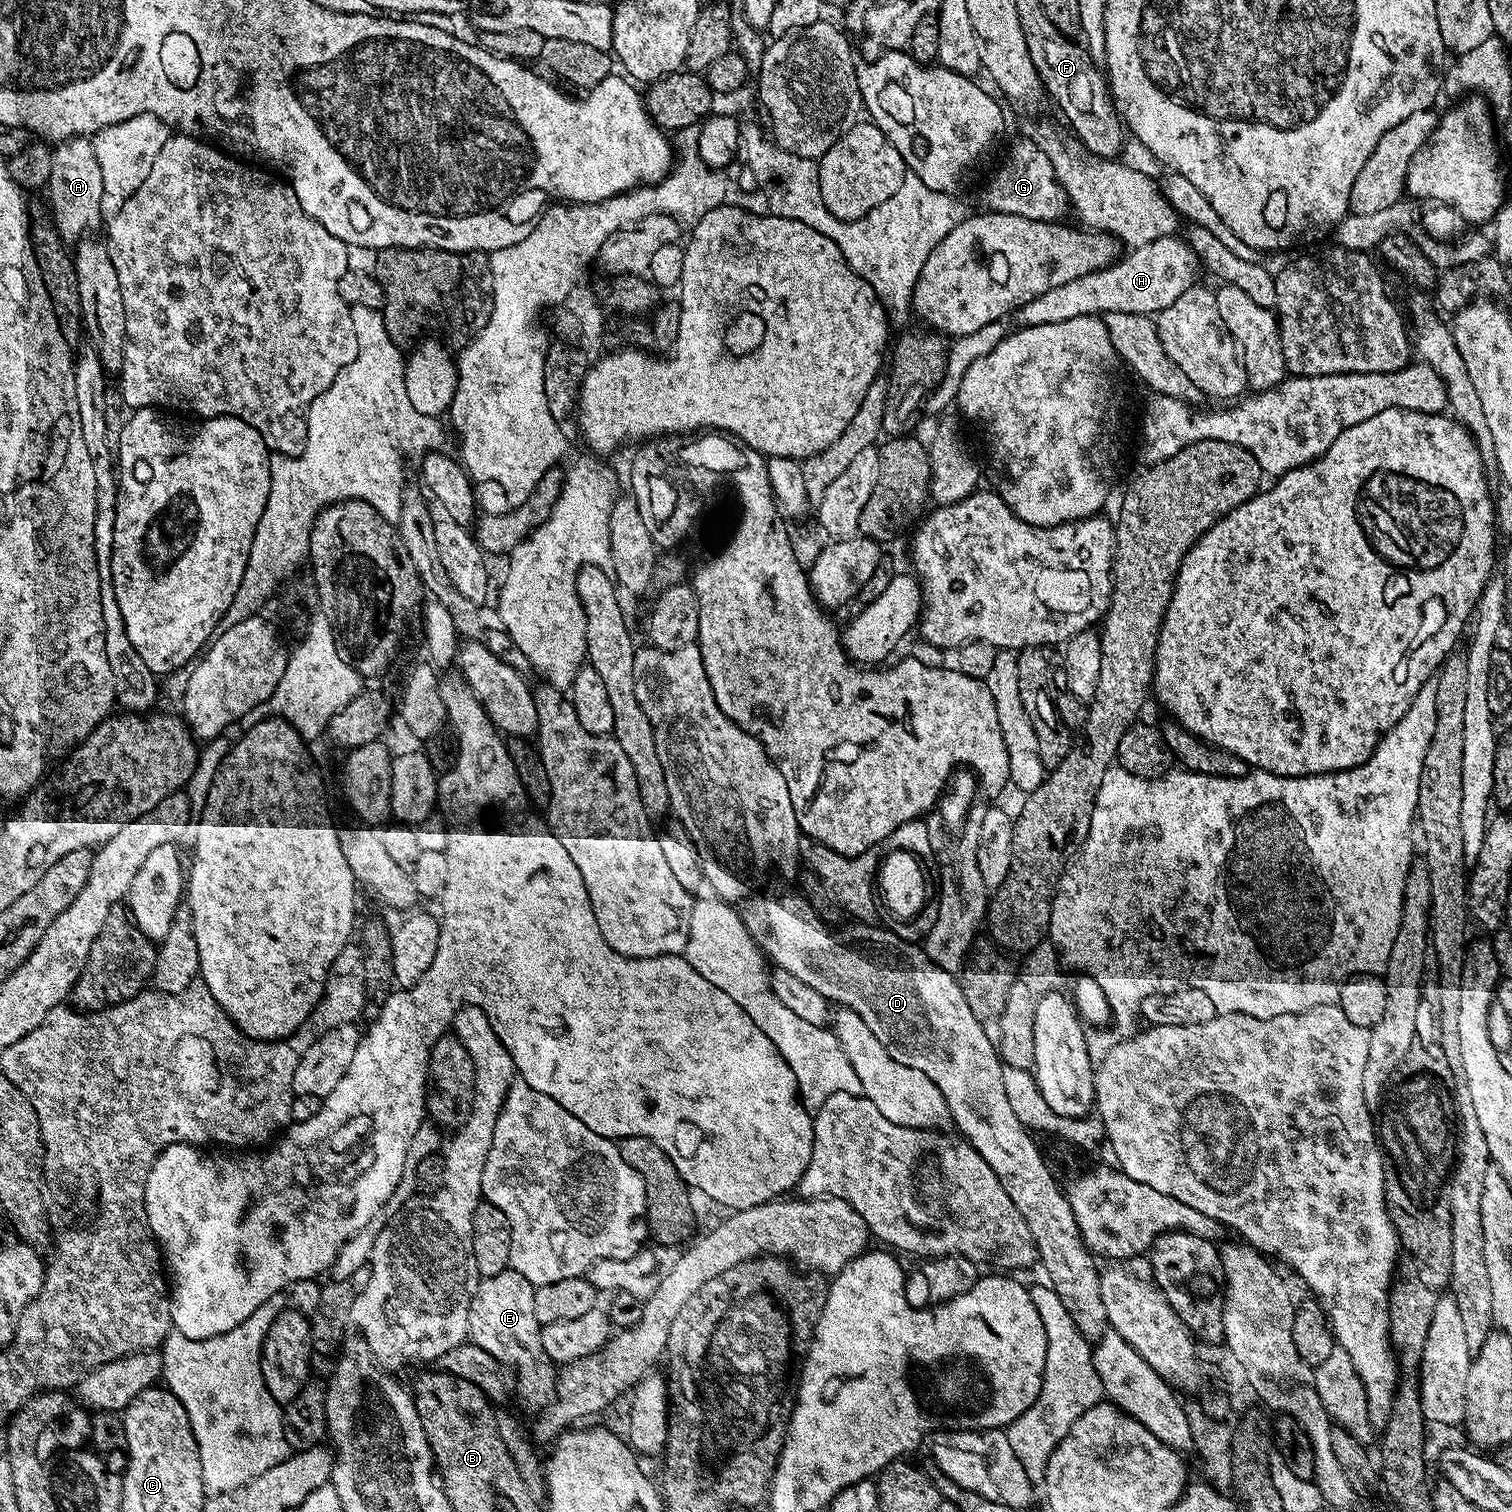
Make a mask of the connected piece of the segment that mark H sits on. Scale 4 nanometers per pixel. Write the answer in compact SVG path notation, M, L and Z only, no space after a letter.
M1178 236L1158 238L1145 246L1125 251L1108 268L1074 278L1074 282L1066 282L1066 286L1054 286L1054 290L1046 290L1046 294L1038 294L1038 298L1021 304L1014 313L1015 323L1029 328L1110 312L1152 316L1192 288L1197 281L1197 272L1200 272L1199 258L1185 239Z

